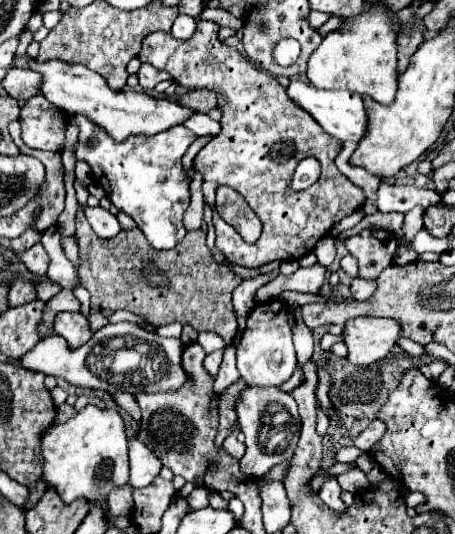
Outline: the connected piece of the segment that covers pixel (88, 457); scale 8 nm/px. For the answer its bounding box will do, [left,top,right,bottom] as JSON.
[41,404,129,510]

